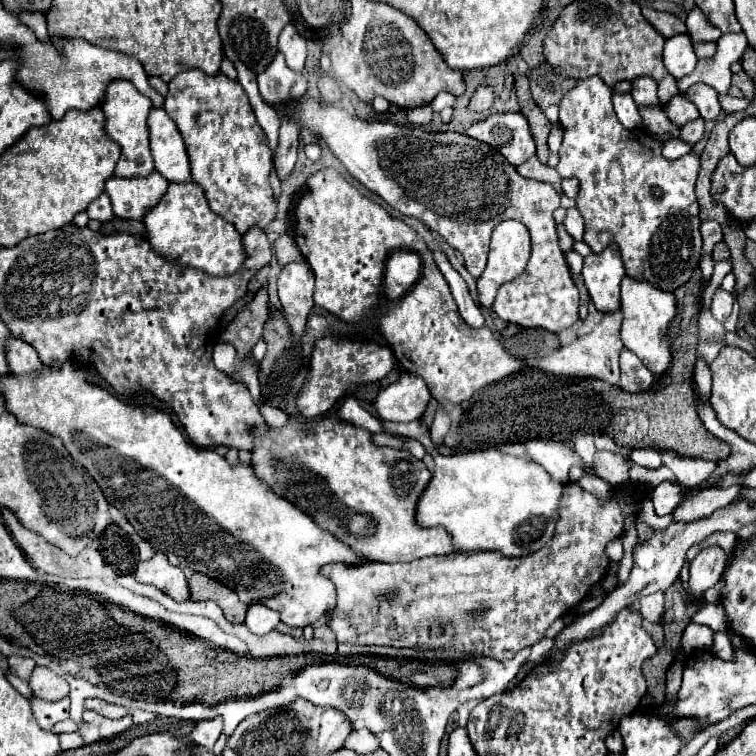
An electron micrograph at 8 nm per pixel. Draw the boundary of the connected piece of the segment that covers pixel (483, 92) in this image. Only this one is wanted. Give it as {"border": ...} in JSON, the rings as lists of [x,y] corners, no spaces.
{"border":[[[481,85],[481,87],[475,91],[469,107],[471,107],[473,111],[477,111],[477,113],[489,113],[491,107],[493,107],[493,101],[495,101],[493,89],[487,87],[487,85]]]}

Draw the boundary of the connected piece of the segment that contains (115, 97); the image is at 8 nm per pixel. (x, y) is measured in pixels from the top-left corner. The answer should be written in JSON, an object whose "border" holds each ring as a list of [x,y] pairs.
{"border":[[[115,81],[107,91],[107,101],[103,103],[103,113],[107,117],[107,135],[123,147],[121,161],[117,163],[115,175],[117,177],[149,177],[153,173],[153,157],[149,151],[149,131],[147,131],[147,117],[151,111],[151,101],[141,95],[129,81]]]}

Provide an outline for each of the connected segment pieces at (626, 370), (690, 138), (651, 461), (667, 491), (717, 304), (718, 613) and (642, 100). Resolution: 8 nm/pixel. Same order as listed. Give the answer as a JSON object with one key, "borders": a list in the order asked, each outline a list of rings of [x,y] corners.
{"borders":[[[[625,349],[621,353],[621,381],[619,387],[623,387],[629,393],[639,393],[651,389],[655,383],[655,377],[649,373],[649,369],[641,363],[641,359]]],[[[699,117],[699,119],[683,125],[683,129],[681,129],[681,139],[683,139],[685,143],[689,143],[689,145],[695,145],[695,143],[703,137],[703,133],[705,133],[705,121]]],[[[635,449],[635,451],[631,451],[631,459],[645,469],[657,469],[663,465],[661,453],[655,449]]],[[[663,481],[659,483],[655,489],[653,489],[653,497],[651,497],[653,505],[655,505],[655,513],[661,517],[661,515],[669,515],[677,505],[679,501],[683,501],[683,489],[675,483],[669,483],[669,481]]],[[[717,289],[715,295],[713,295],[713,303],[711,303],[711,311],[713,311],[713,317],[717,321],[725,321],[731,313],[731,307],[733,307],[733,295],[727,293],[725,289]]],[[[709,603],[705,607],[701,607],[695,617],[693,617],[695,623],[699,625],[707,625],[711,627],[713,631],[727,631],[727,617],[723,613],[723,607],[717,603]]],[[[639,77],[633,81],[631,95],[637,105],[659,105],[657,99],[657,83],[651,77]]]]}

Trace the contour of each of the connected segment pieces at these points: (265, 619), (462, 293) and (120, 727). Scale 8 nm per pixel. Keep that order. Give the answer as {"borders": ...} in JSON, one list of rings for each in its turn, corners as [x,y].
{"borders":[[[[253,605],[247,611],[247,619],[245,625],[249,627],[251,633],[255,635],[265,635],[269,631],[273,631],[279,625],[279,613],[271,611],[265,605]]],[[[435,253],[435,263],[437,263],[437,267],[441,269],[441,273],[445,275],[445,279],[449,281],[449,287],[451,287],[453,297],[455,297],[455,303],[457,303],[457,307],[459,307],[461,319],[463,319],[469,327],[473,327],[473,329],[483,327],[483,325],[485,325],[483,313],[481,313],[481,309],[473,303],[473,299],[471,299],[471,295],[469,295],[469,291],[467,291],[465,281],[461,279],[461,275],[451,267],[449,259],[443,257],[443,253]]],[[[131,715],[123,717],[123,719],[117,719],[117,721],[113,721],[113,719],[101,719],[101,725],[99,725],[99,737],[101,737],[101,739],[113,739],[113,737],[119,737],[119,735],[123,735],[131,725],[133,725]]]]}

